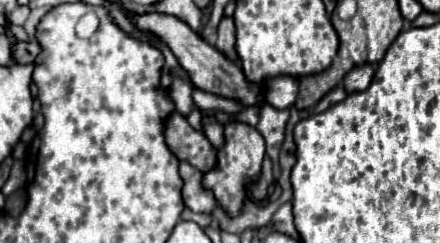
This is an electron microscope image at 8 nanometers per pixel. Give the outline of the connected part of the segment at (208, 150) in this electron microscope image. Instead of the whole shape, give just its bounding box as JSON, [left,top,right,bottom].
[165,114,217,172]

